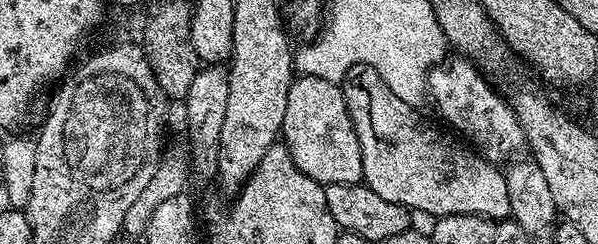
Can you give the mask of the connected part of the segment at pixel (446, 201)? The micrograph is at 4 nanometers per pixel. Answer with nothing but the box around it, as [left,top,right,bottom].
[359,70,511,219]

